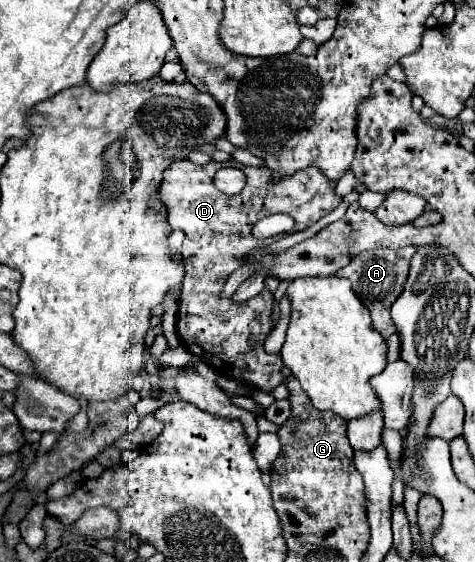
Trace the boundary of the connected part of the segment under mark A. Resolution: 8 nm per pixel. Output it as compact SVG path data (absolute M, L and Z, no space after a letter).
M404 247L398 251L390 251L390 249L378 249L374 253L362 253L356 255L350 265L346 265L342 271L338 271L336 275L346 277L352 281L352 289L358 295L358 299L362 299L364 307L370 311L370 315L374 315L372 325L374 329L388 339L390 335L394 335L394 323L390 319L390 307L392 303L398 299L398 295L404 289L404 281L408 277L408 267L410 267L410 259L416 253L416 247Z

